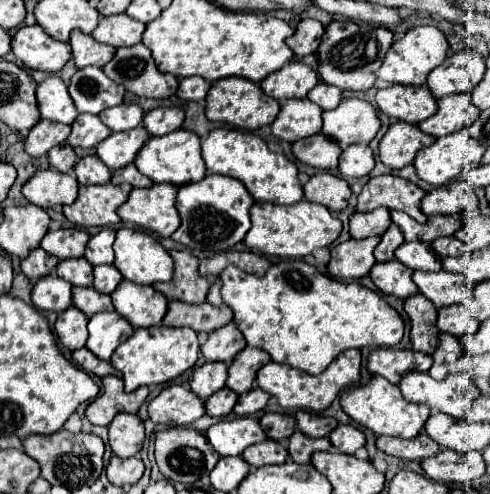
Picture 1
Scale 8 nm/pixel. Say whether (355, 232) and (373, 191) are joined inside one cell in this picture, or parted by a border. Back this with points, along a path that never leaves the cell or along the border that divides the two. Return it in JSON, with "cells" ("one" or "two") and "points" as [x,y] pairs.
{"cells":"two","points":[[357,211],[371,212],[372,210],[375,210],[379,207],[386,207],[389,208],[391,211]]}

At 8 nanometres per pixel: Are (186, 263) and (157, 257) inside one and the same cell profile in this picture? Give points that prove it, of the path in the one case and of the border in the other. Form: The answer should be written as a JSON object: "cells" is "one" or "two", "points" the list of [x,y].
{"cells":"two","points":[[153,285],[155,283],[164,283],[170,281],[173,278],[174,265],[172,257],[170,256],[169,252]]}

